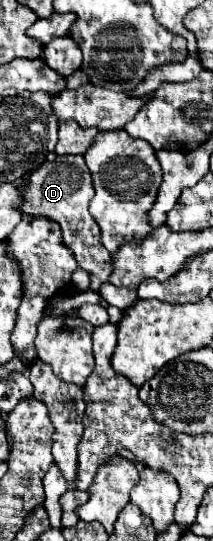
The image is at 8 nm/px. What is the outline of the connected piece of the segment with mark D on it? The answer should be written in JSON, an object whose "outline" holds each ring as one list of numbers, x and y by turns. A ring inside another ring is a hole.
{"outline":[[81,154,75,156,51,156,39,170,35,170,27,184,21,188,21,204,17,210,49,218,59,224,63,234,63,244,71,248,79,268,83,268,91,278,91,290,99,290,111,274,111,254,101,244,101,230,89,214,89,202,93,198,91,174,83,162]]}

